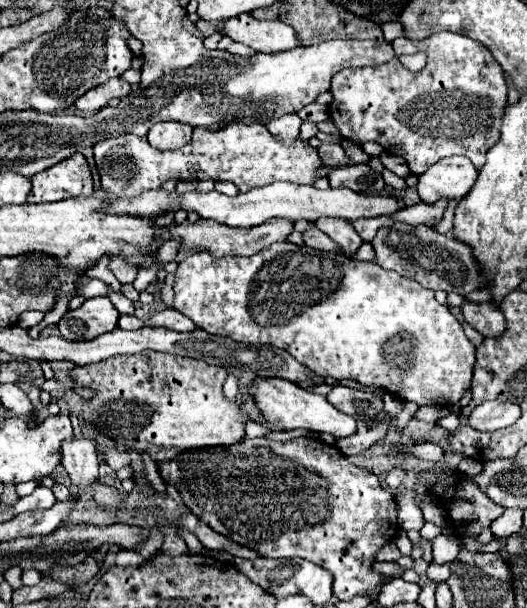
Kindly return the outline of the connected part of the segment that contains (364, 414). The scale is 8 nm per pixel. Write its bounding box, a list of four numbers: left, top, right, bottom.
[327,385,391,455]

